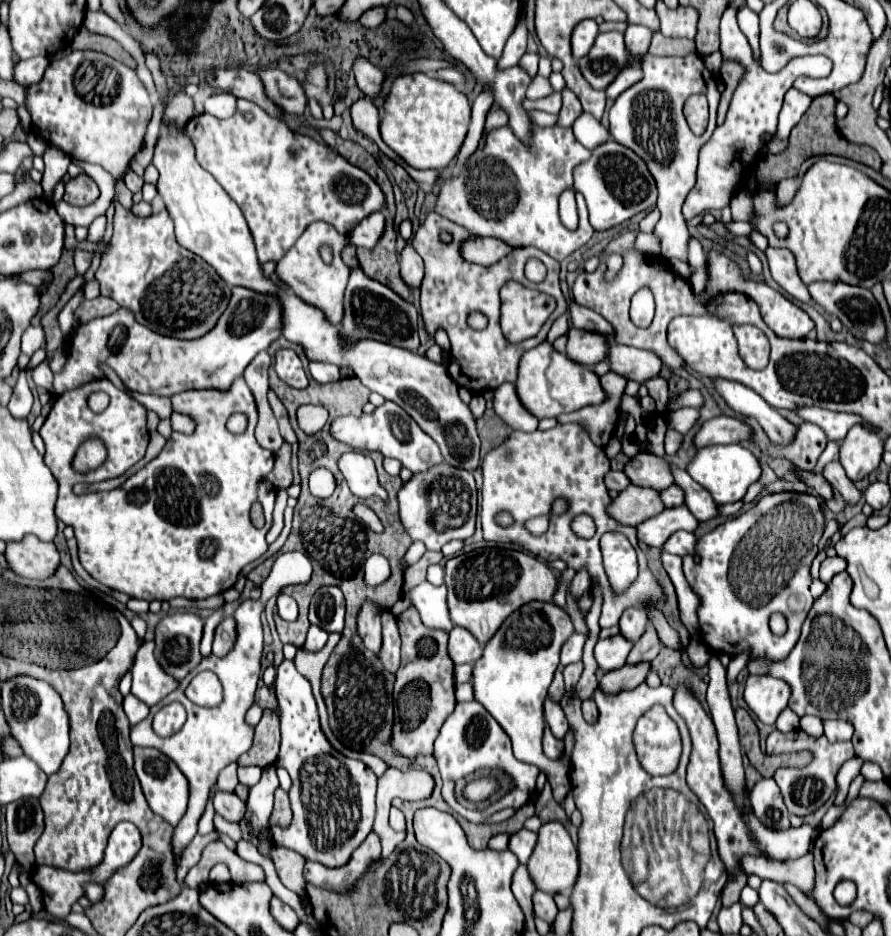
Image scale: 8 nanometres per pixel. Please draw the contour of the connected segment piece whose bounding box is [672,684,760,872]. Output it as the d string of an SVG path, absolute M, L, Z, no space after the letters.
M680 684L674 690L674 698L672 704L676 708L676 712L684 718L688 730L690 730L690 740L692 740L692 752L690 752L690 762L688 762L688 786L692 788L692 792L698 796L698 800L702 802L702 806L706 808L706 812L710 814L712 822L714 822L714 834L718 840L718 852L726 864L726 868L732 872L738 864L742 854L750 852L750 854L760 854L752 848L752 844L748 844L748 836L744 836L744 824L740 824L740 812L736 812L736 806L732 804L732 796L728 796L728 790L724 788L724 780L722 780L722 772L720 772L720 758L718 758L718 738L716 738L716 728L712 718L704 712L700 700L688 690L688 686Z

